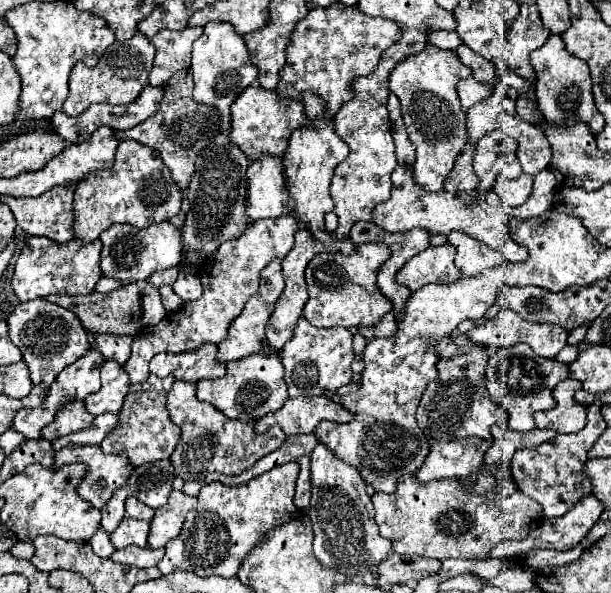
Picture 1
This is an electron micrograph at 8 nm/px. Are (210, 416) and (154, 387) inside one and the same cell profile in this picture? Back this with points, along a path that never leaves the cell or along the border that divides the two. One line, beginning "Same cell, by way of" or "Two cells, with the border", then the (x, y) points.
Two cells, with the border (170, 458), (181, 439), (181, 429), (170, 419), (167, 408), (168, 393), (172, 390), (173, 384), (177, 380)

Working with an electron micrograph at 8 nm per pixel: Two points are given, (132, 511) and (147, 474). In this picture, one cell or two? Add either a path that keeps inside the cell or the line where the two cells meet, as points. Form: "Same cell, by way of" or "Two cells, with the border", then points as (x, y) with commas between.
Two cells, with the border (129, 496), (136, 497), (136, 499), (139, 499), (142, 503), (145, 503), (148, 507), (151, 507), (155, 510)

